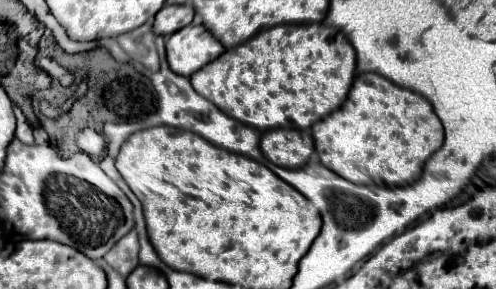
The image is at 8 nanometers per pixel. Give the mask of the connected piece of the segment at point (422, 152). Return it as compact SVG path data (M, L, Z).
M358 74L342 108L334 110L312 128L320 162L354 184L402 186L416 180L424 162L442 146L444 128L432 104L380 74Z

